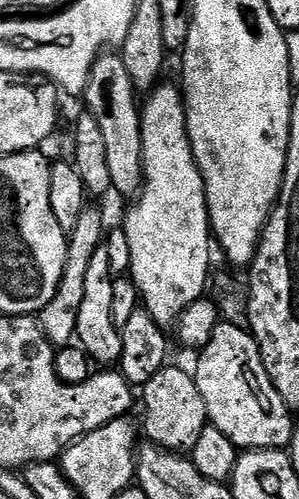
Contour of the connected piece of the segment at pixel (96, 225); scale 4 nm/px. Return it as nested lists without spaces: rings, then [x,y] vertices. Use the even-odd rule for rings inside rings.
[[[96,204],[85,205],[84,211],[78,216],[78,224],[67,231],[68,251],[66,252],[66,268],[62,268],[62,280],[58,284],[58,292],[54,292],[54,300],[46,304],[38,315],[40,330],[46,336],[46,340],[53,348],[67,346],[75,339],[78,328],[78,311],[82,308],[82,296],[86,289],[86,272],[90,268],[90,259],[94,252],[105,241],[106,225],[104,218]]]

